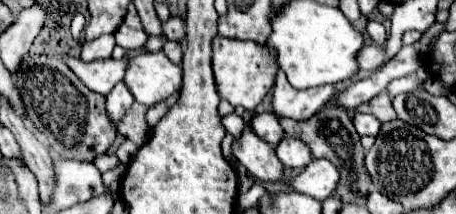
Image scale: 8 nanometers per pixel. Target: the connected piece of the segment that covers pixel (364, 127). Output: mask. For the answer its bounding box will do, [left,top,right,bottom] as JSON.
[353,113,381,135]

